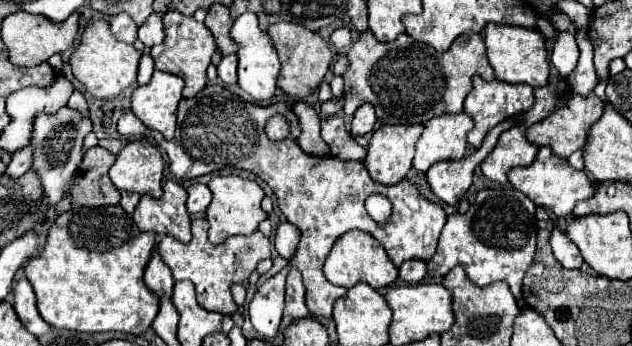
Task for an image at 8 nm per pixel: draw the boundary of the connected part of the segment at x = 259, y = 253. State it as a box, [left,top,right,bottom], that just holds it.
[158,218,270,314]

